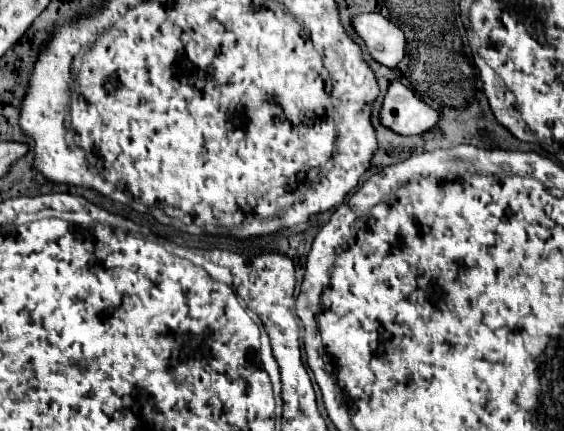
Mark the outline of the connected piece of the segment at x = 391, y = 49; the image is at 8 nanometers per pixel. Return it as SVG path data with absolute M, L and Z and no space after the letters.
M359 14L353 20L357 34L365 40L371 56L389 66L397 68L397 64L407 56L407 38L403 30L383 14Z

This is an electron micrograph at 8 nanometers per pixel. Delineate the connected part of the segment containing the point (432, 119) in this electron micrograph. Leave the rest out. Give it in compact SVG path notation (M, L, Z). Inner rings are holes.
M391 82L389 92L383 100L381 124L403 136L425 134L439 122L439 112L425 104L411 88L401 82Z

